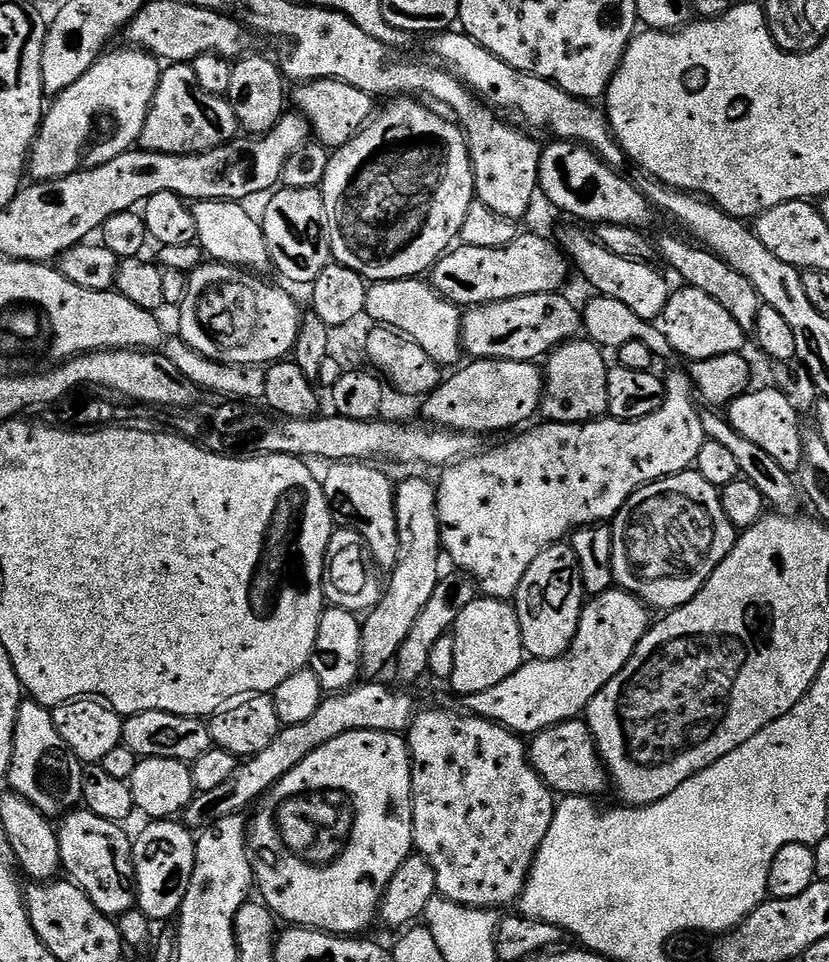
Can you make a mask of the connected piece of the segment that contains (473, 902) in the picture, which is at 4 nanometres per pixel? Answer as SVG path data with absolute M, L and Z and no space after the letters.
M442 708L419 711L409 725L406 739L412 759L412 842L415 851L434 866L439 895L467 908L500 910L503 904L515 905L523 894L542 838L550 830L557 801L534 770L527 745L517 733L480 716L456 712Z

